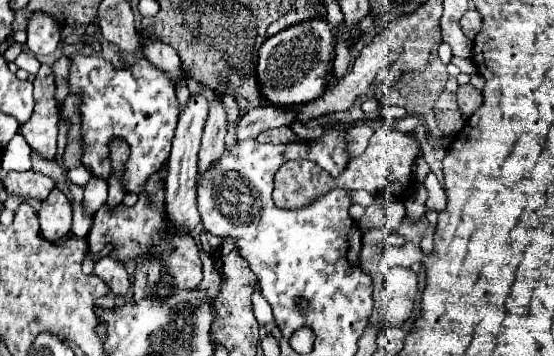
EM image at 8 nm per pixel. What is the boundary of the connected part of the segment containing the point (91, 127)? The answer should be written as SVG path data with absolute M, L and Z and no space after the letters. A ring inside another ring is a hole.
M78 55L70 61L68 91L82 103L78 107L82 119L82 165L96 177L108 181L112 175L110 143L114 139L124 139L130 145L130 163L124 165L120 181L126 193L142 193L146 181L160 171L172 148L178 99L170 75L148 63L144 57L126 69L116 69L106 59Z

